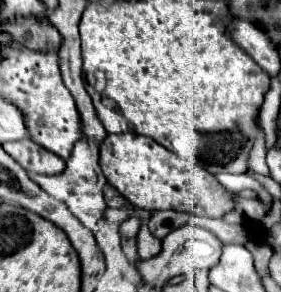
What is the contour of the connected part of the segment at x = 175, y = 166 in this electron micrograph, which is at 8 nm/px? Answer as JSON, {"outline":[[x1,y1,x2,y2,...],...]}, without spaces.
{"outline":[[107,135,101,143,101,171,129,203,141,209,189,211,193,215,219,219,237,207,233,193,227,191,209,171,143,135]]}

